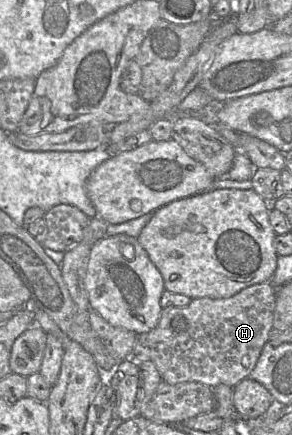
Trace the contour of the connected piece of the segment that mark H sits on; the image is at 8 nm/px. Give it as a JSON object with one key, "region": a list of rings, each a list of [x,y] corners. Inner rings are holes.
{"region":[[[262,282],[242,289],[228,298],[195,298],[185,307],[162,309],[157,325],[138,335],[129,358],[147,359],[154,363],[162,381],[174,385],[199,382],[213,388],[219,384],[234,387],[254,369],[273,325],[276,290],[271,282]]]}

